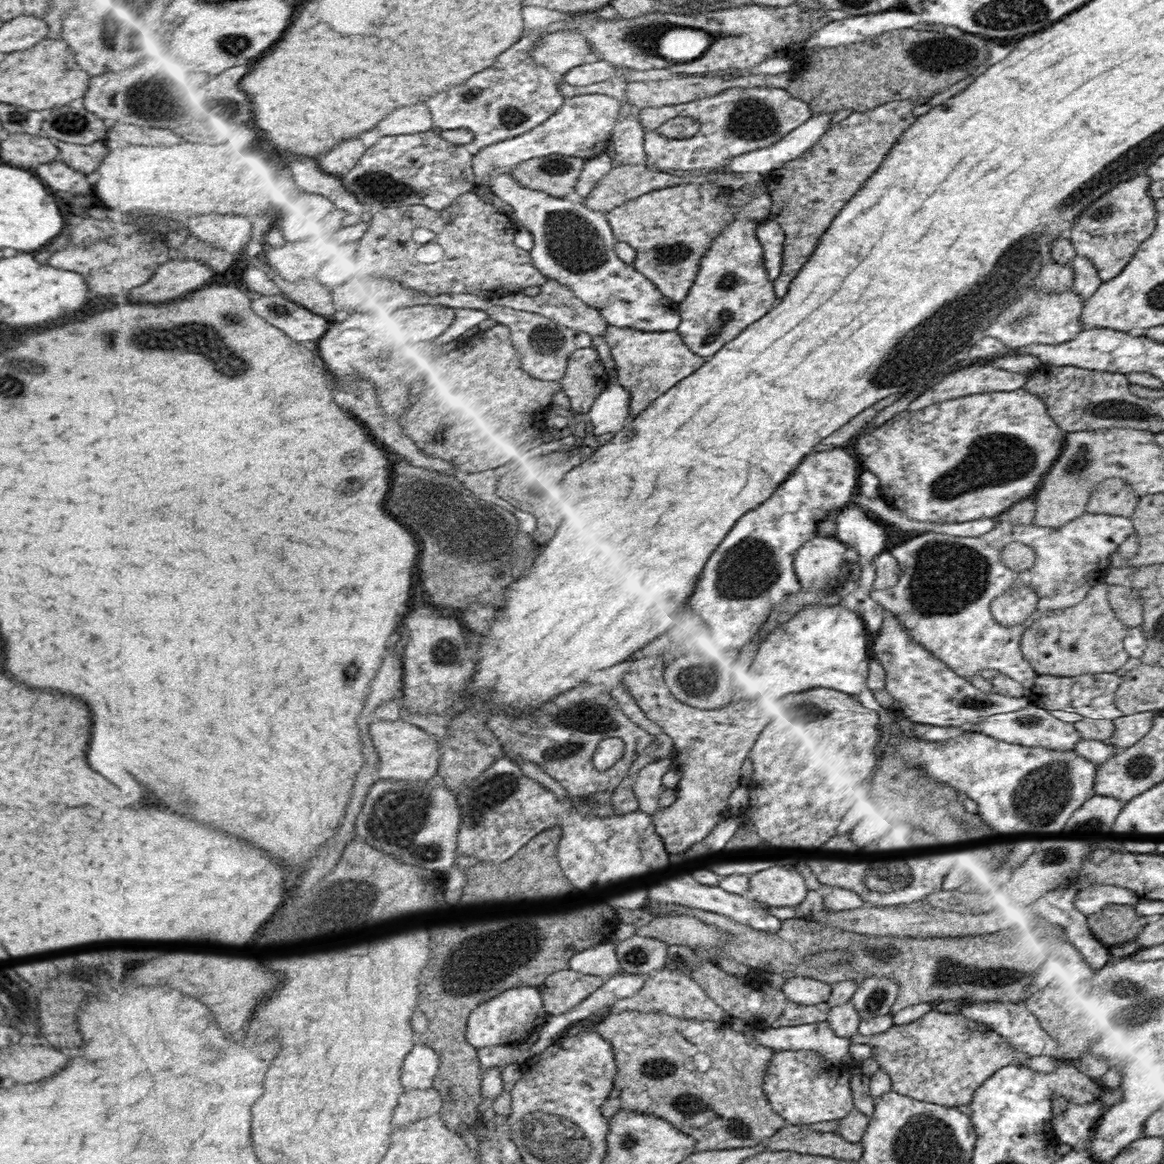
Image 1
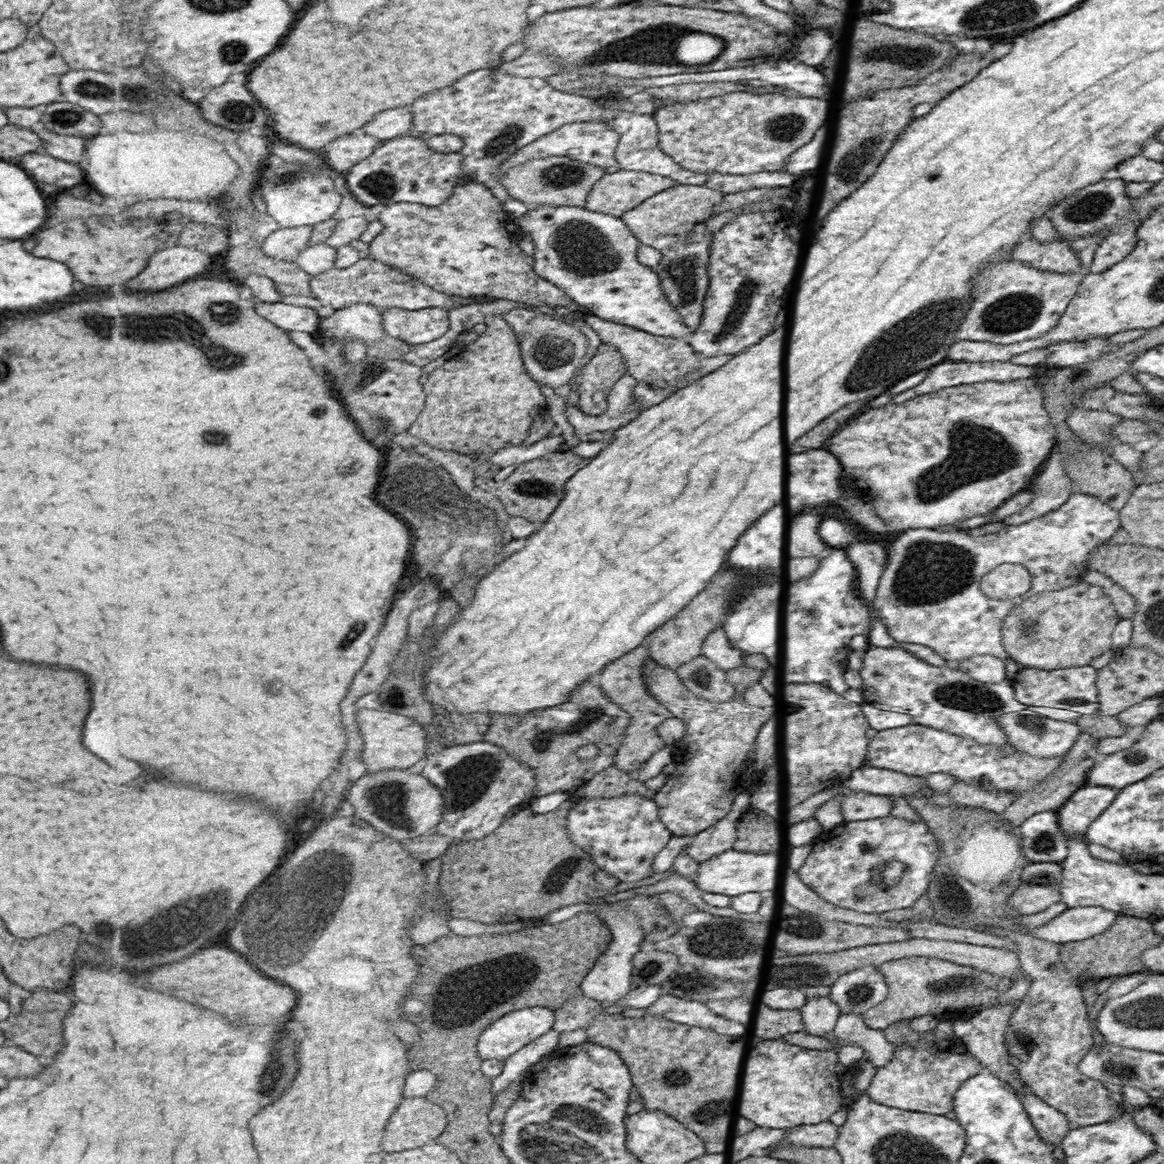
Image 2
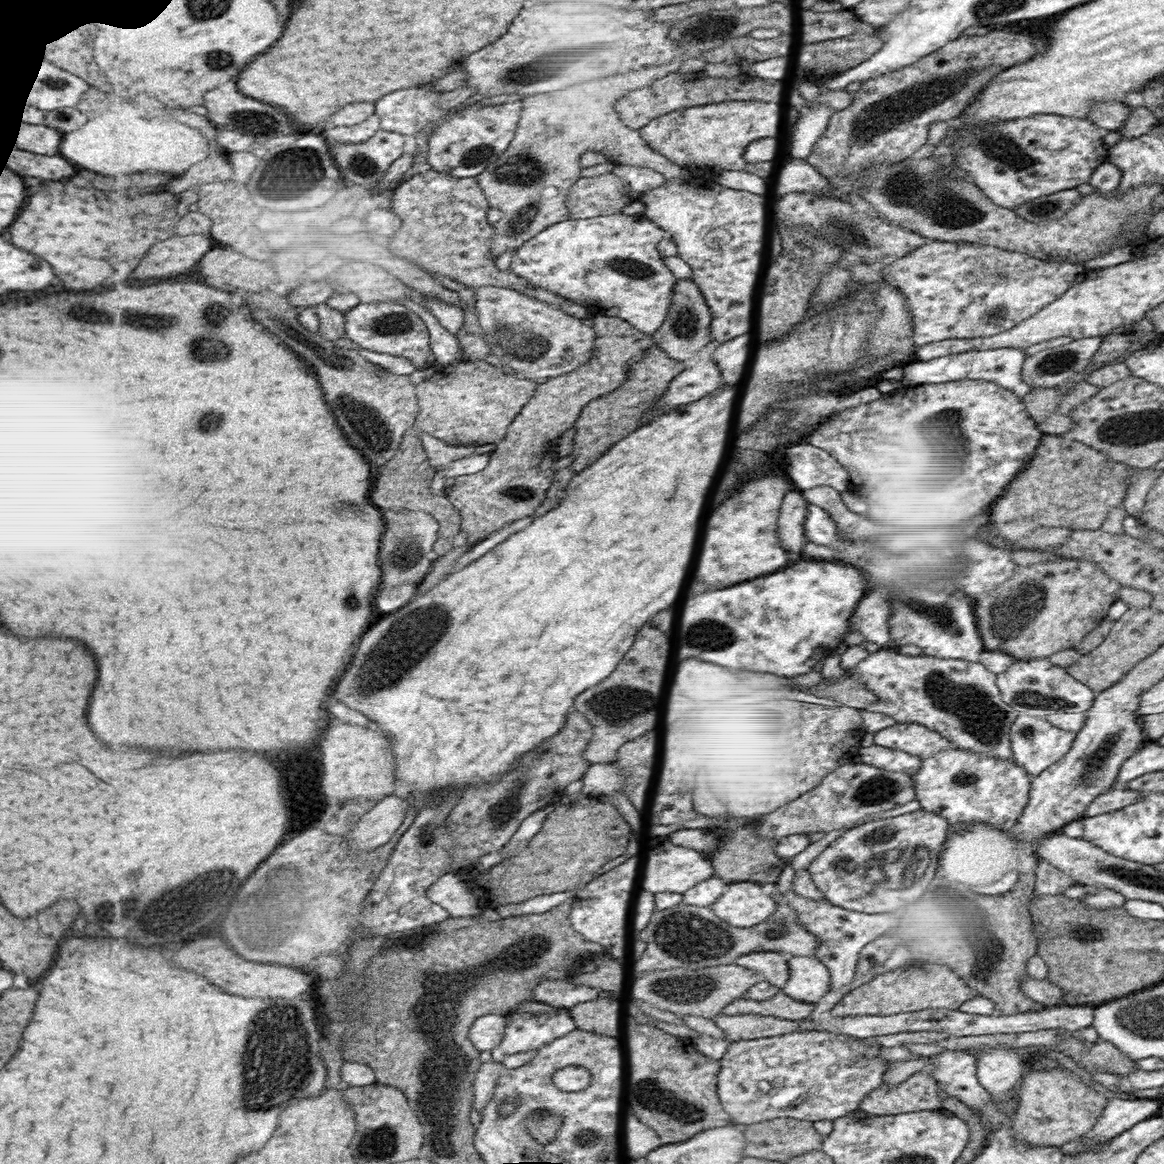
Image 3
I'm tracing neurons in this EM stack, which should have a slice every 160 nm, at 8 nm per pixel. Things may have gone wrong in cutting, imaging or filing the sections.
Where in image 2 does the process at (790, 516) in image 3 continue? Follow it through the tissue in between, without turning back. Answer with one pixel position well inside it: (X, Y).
(799, 539)

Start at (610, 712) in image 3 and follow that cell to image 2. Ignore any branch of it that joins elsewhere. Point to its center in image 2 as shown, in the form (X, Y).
(625, 680)

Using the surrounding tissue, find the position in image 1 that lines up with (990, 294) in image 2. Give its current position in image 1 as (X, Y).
(996, 296)

